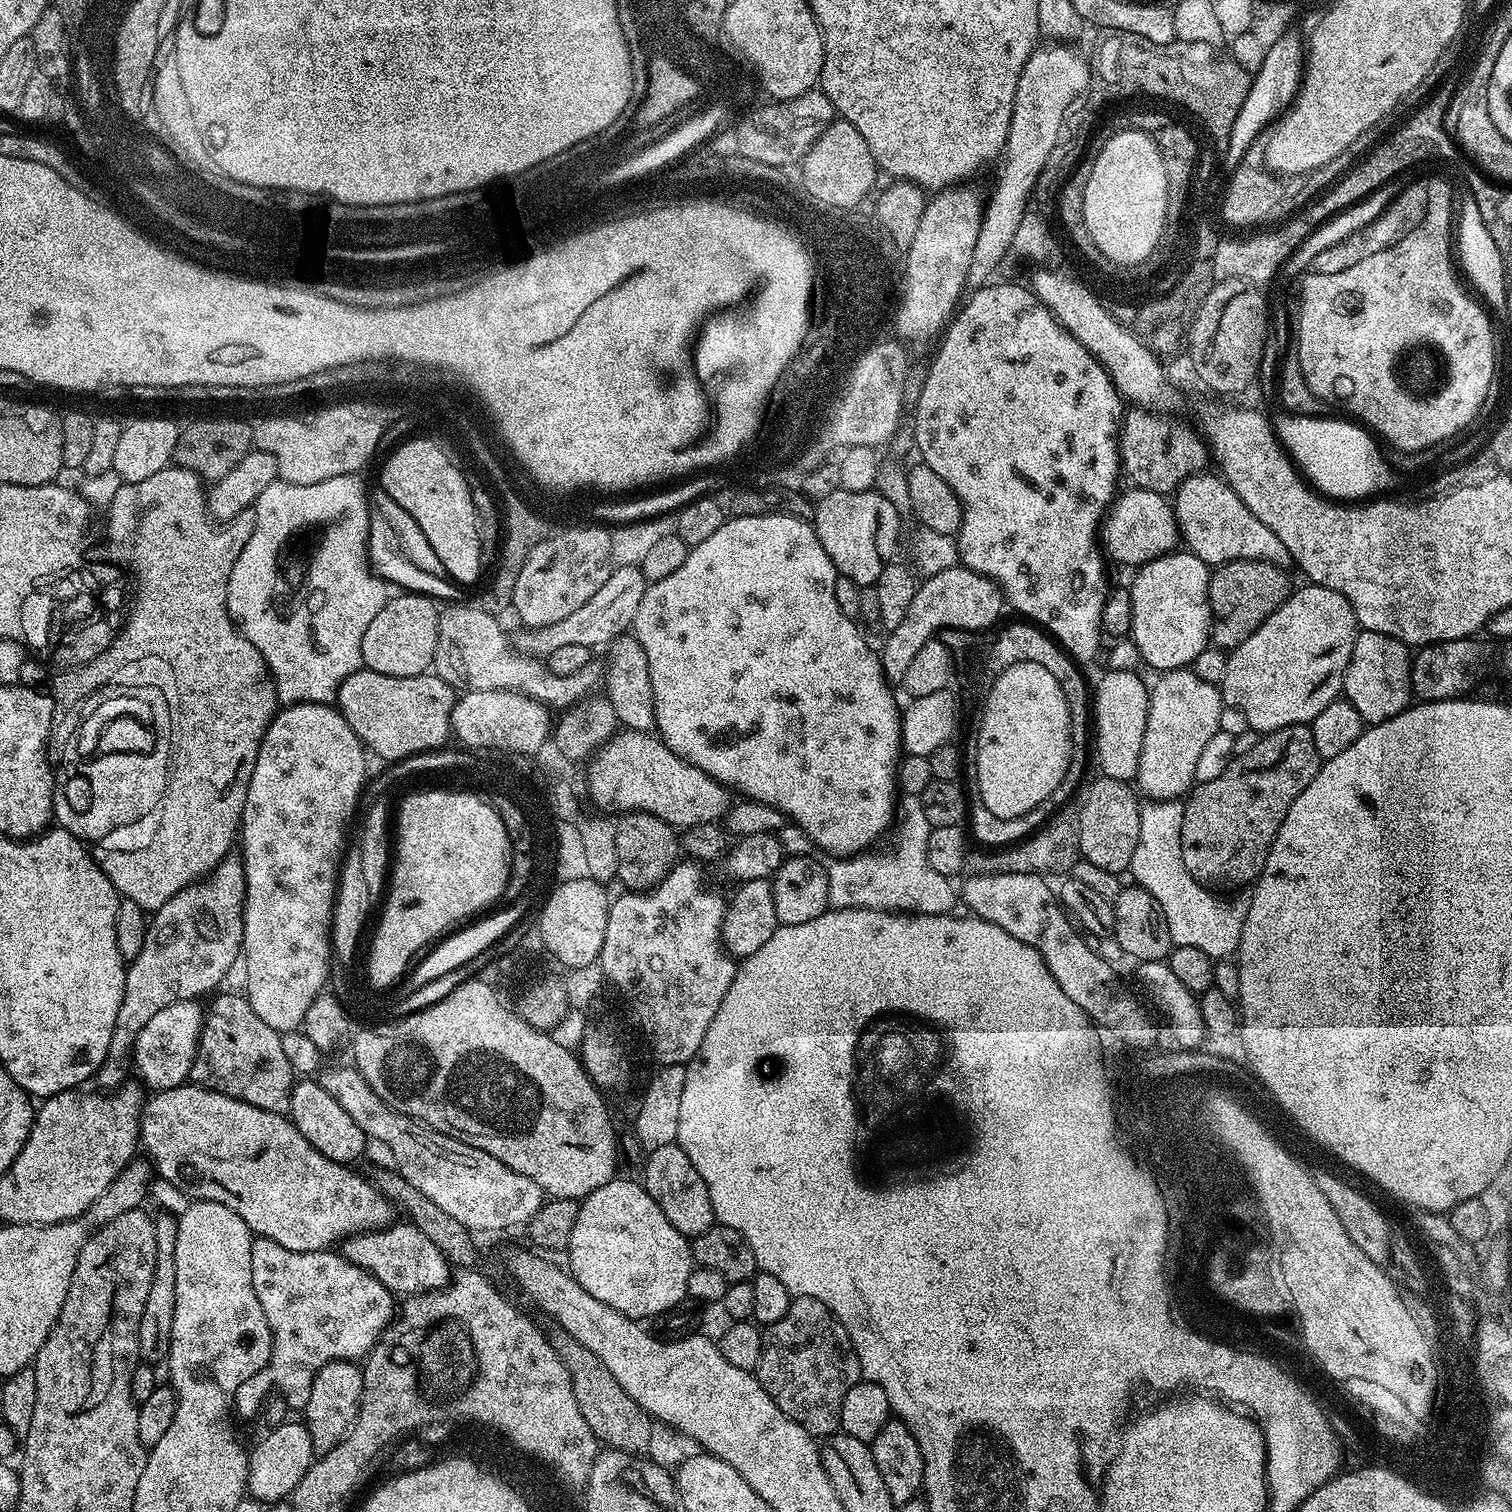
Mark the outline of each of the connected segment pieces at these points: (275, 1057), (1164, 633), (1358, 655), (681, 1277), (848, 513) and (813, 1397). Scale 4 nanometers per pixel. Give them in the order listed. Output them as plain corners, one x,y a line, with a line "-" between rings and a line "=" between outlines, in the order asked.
228,992
225,996
218,997
212,1005
207,1005
204,1028
200,1032
190,1080
201,1088
209,1088
250,1106
258,1106
258,1110
270,1110
279,1116
288,1116
294,1073
286,1058
286,1050
282,1050
281,1033
266,1026
266,1022
262,1022
262,1018
254,1014
250,1002
243,995
235,996
234,993
=
1177,550
1168,552
1165,556
1159,556
1157,560
1151,560
1148,564
1141,564
1135,569
1136,577
1130,583
1130,591
1132,593
1132,630
1130,638
1138,646
1141,661
1145,665
1149,664
1152,668
1157,668
1157,673
1175,672
1178,668
1188,668
1194,662
1194,658
1198,658
1198,654
1202,654
1202,650
1209,647
1210,633
1212,631
1212,611
1208,605
1208,581
1210,579
1210,565
1202,562
1202,558
1198,558
1192,552
1187,550
=
1361,631
1354,642
1350,662
1344,671
1343,695
1358,710
1365,725
1381,724
1402,714
1414,700
1412,691
1413,653
1409,645
1386,634
=
623,1178
611,1180
579,1201
579,1206
566,1257
572,1277
586,1294
594,1294
598,1302
606,1302
606,1306
637,1322
647,1321
647,1316
656,1316
659,1312
660,1315
666,1314
687,1297
687,1283
694,1269
689,1237
670,1226
666,1214
658,1210
658,1202
650,1198
643,1183
636,1181
635,1184
=
878,490
870,492
839,491
822,498
816,504
814,527
822,550
830,554
837,573
861,586
875,585
878,574
893,563
900,544
902,514
=
798,1296
778,1318
778,1322
767,1325
762,1332
762,1354
754,1375
760,1385
774,1398
778,1410
786,1414
798,1426
805,1428
811,1436
828,1438
840,1432
842,1398
855,1384
860,1383
860,1359
850,1342
850,1334
842,1322
822,1302
809,1296

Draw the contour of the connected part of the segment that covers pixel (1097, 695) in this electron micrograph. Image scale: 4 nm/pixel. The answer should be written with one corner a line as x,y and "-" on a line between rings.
1105,671
1105,676
1097,684
1094,684
1094,699
1090,708
1094,713
1094,756
1100,759
1099,771
1105,776
1132,782
1136,779
1138,770
1138,758
1142,754
1142,738
1146,734
1146,718
1148,717
1148,697
1150,695
1149,685
1144,685
1139,671

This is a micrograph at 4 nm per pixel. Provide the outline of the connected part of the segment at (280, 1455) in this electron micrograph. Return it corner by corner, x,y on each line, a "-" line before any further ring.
285,1422
269,1427
268,1433
257,1442
256,1449
254,1447
251,1449
248,1458
247,1495
265,1506
287,1501
298,1486
298,1482
302,1482
302,1474
310,1470
314,1459
307,1424
292,1423

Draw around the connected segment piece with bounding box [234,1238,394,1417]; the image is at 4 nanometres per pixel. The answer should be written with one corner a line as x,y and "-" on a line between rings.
256,1238
252,1241
252,1277
254,1278
254,1290
258,1294
258,1302
262,1302
262,1314
266,1314
266,1322
272,1331
272,1353
270,1354
270,1362
258,1374
254,1374
254,1378
250,1378
238,1386
234,1397
234,1412
237,1417
246,1416
256,1408
256,1400
260,1399
266,1392
271,1393
272,1387
276,1387
275,1391
284,1397
284,1400
292,1410
303,1410
306,1402
310,1398
310,1386
314,1382
316,1372
322,1370
322,1366
326,1366
331,1360
350,1360
360,1362
367,1357
378,1341
380,1335
388,1329
389,1324
394,1319
394,1304
392,1308
392,1300
394,1294
386,1286
382,1286
382,1282
378,1282
378,1278
374,1278
366,1270
362,1270
358,1266
354,1266
349,1260
344,1259
343,1255
336,1250
321,1250
318,1252
295,1252
294,1250
286,1250
282,1246
278,1246
278,1242
273,1240
265,1240

